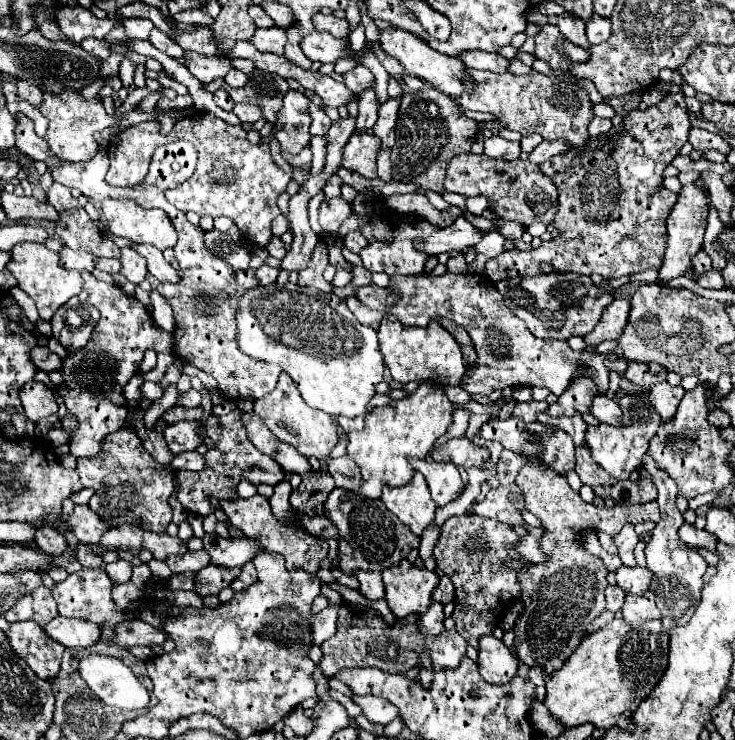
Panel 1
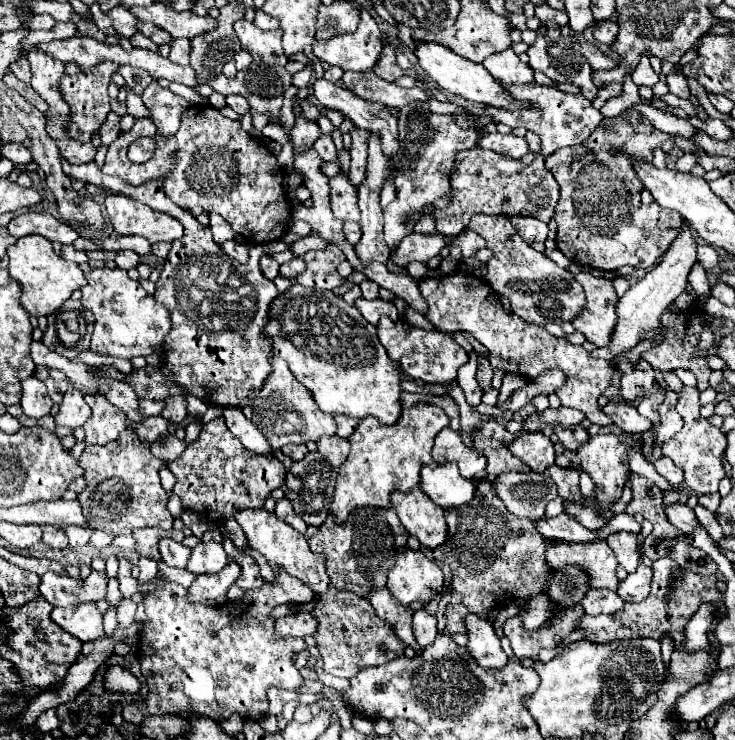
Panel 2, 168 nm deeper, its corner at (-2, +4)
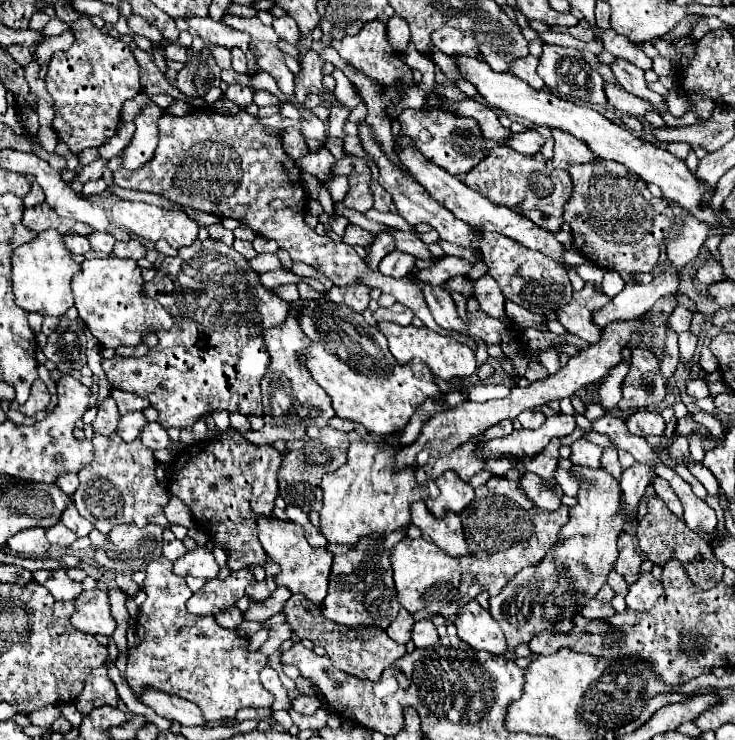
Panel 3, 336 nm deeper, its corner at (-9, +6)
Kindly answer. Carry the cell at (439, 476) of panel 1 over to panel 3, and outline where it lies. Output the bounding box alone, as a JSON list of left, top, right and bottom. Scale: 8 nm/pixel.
[427,472,473,518]

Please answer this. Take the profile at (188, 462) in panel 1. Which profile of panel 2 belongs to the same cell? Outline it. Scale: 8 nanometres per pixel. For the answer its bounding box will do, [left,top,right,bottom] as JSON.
[150,434,186,462]

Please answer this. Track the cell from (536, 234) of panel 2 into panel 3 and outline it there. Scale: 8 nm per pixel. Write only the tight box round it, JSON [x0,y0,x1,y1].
[397,134,603,290]

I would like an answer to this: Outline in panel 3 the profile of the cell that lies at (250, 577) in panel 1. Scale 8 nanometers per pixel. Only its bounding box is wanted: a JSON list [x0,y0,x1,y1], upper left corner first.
[247,576,277,602]

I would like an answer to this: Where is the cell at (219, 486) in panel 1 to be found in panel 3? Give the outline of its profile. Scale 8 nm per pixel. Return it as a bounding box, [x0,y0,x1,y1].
[169,434,281,572]

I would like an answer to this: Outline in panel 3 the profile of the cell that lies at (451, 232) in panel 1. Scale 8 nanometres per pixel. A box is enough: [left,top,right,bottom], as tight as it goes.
[379,252,415,278]

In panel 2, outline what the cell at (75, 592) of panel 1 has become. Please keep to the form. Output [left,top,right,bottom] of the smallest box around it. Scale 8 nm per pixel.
[40,572,108,606]

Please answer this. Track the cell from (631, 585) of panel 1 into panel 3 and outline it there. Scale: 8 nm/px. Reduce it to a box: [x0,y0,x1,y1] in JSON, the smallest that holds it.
[625,574,663,612]

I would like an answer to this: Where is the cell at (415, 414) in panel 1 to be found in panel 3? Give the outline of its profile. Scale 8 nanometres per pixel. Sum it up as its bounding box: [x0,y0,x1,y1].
[319,434,433,548]

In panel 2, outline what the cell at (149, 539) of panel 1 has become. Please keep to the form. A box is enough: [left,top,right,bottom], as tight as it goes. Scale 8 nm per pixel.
[134,528,184,560]

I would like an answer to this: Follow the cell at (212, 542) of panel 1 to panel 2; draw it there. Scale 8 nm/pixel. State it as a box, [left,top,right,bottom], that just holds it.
[188,540,230,574]

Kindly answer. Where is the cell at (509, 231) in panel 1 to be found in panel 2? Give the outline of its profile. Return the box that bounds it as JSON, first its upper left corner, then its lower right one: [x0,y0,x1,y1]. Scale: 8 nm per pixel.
[470,214,586,326]

